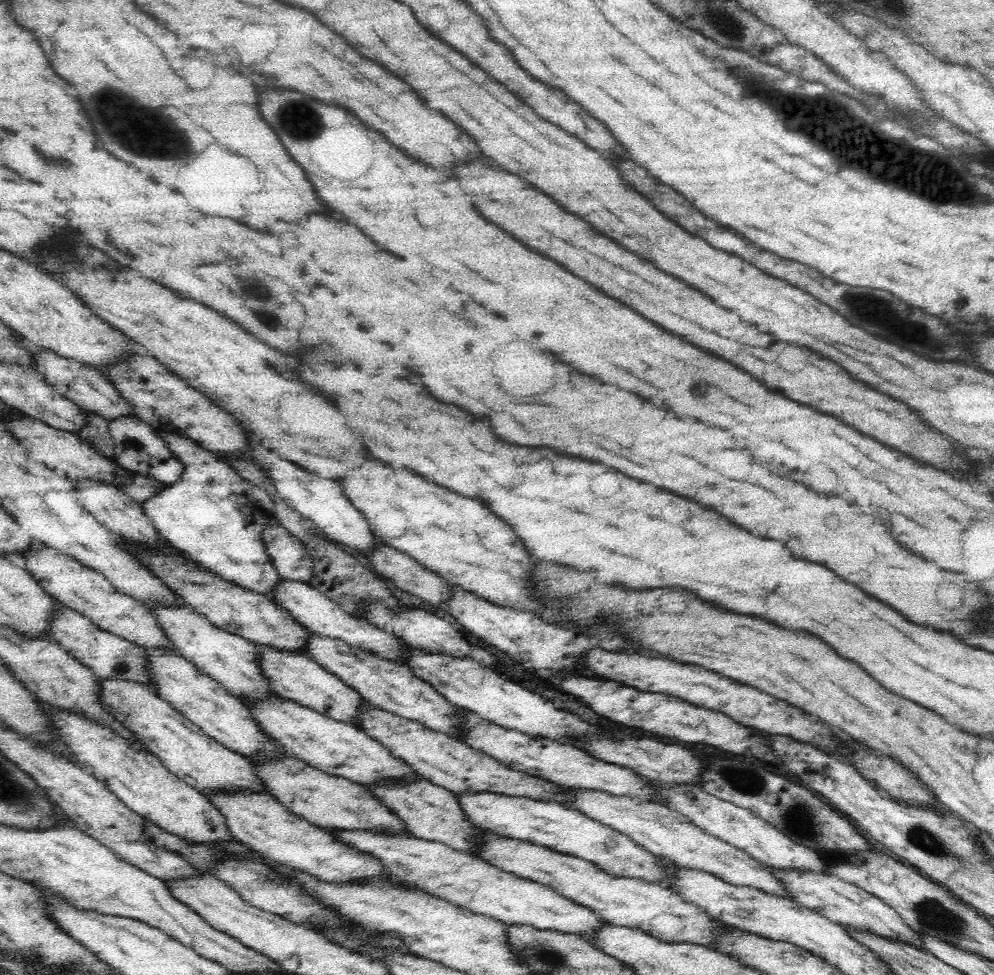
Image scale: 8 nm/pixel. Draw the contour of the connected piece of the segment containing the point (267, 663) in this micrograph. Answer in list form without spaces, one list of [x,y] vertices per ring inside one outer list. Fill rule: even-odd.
[[[259,647],[259,658],[263,675],[278,696],[298,705],[326,715],[332,720],[354,725],[361,725],[361,714],[367,711],[368,702],[351,685],[340,680],[338,676],[328,672],[323,666],[313,661],[307,654],[280,651],[270,647]]]

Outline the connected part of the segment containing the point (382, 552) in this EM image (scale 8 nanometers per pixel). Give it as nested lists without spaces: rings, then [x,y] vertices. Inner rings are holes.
[[[379,543],[367,557],[372,562],[371,569],[379,577],[385,580],[392,580],[397,588],[404,590],[404,592],[414,594],[414,596],[418,596],[420,600],[428,602],[434,608],[447,608],[447,602],[453,595],[454,587],[449,582],[446,582],[439,574],[428,570],[426,567],[422,567],[413,558],[410,558],[410,556],[382,543]]]

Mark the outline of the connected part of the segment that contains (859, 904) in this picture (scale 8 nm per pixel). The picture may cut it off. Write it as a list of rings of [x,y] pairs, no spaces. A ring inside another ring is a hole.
[[[772,869],[774,876],[785,884],[788,892],[795,896],[795,900],[824,916],[834,924],[840,925],[844,930],[854,929],[860,933],[872,933],[890,941],[900,941],[912,945],[920,951],[928,951],[920,940],[916,931],[912,930],[902,918],[884,901],[864,891],[864,889],[847,882],[834,875],[814,875],[812,873],[798,873],[798,871],[782,871]]]

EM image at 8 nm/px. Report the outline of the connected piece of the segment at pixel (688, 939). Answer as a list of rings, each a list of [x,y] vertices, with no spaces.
[[[490,833],[490,836],[484,838],[484,842],[480,846],[480,857],[487,863],[501,868],[504,872],[510,872],[520,878],[549,886],[552,890],[572,900],[572,902],[589,907],[593,912],[600,915],[602,921],[606,921],[606,923],[611,923],[618,927],[640,929],[640,931],[646,932],[660,941],[666,941],[666,943],[696,944],[715,950],[715,940],[724,931],[736,929],[712,919],[702,909],[698,908],[696,904],[686,902],[672,888],[628,877],[610,876],[608,873],[601,871],[594,863],[588,862],[588,860],[565,856],[564,854],[541,848],[536,844],[512,840]]]

